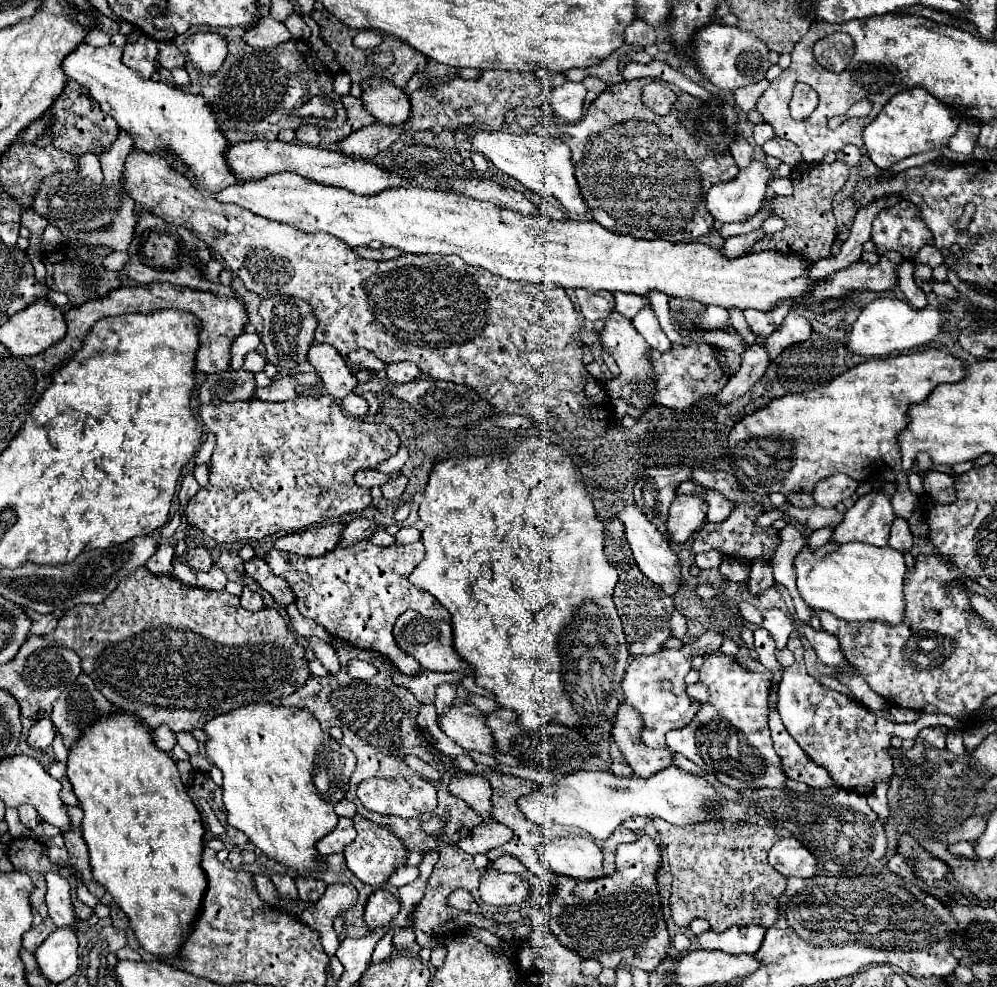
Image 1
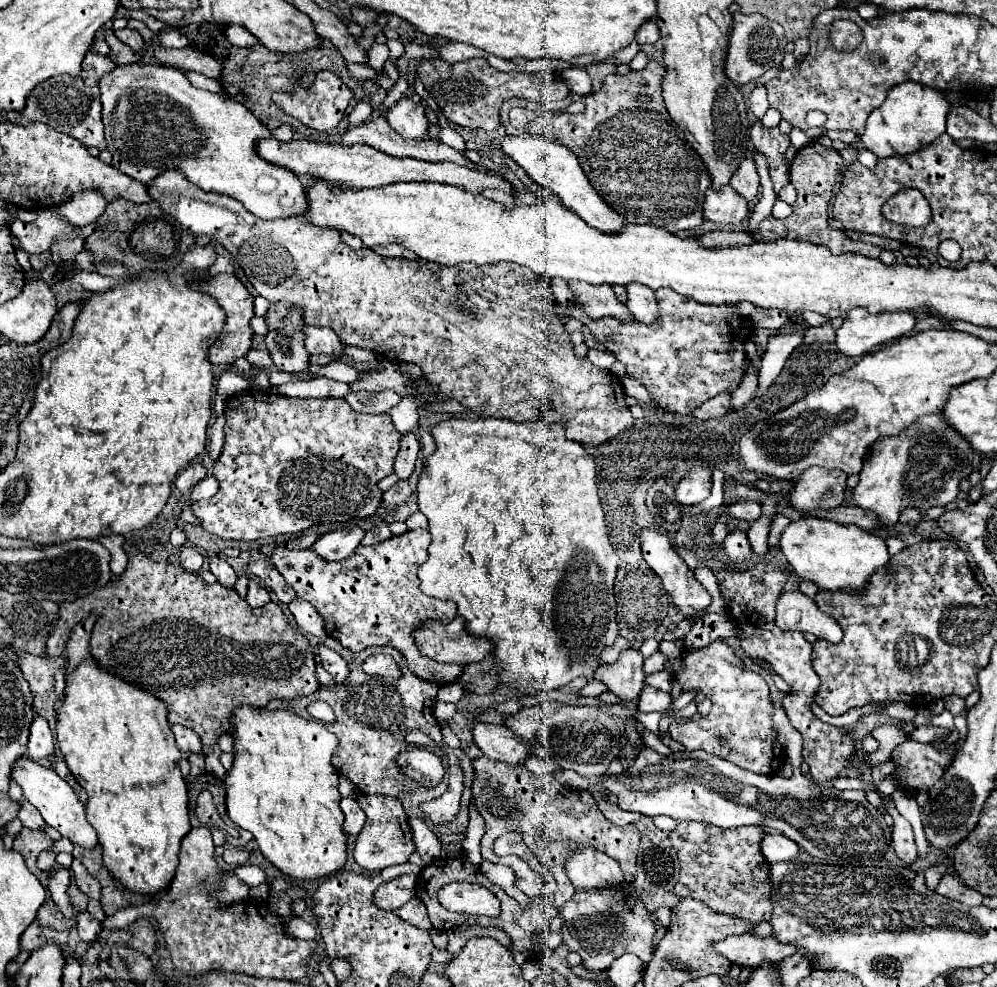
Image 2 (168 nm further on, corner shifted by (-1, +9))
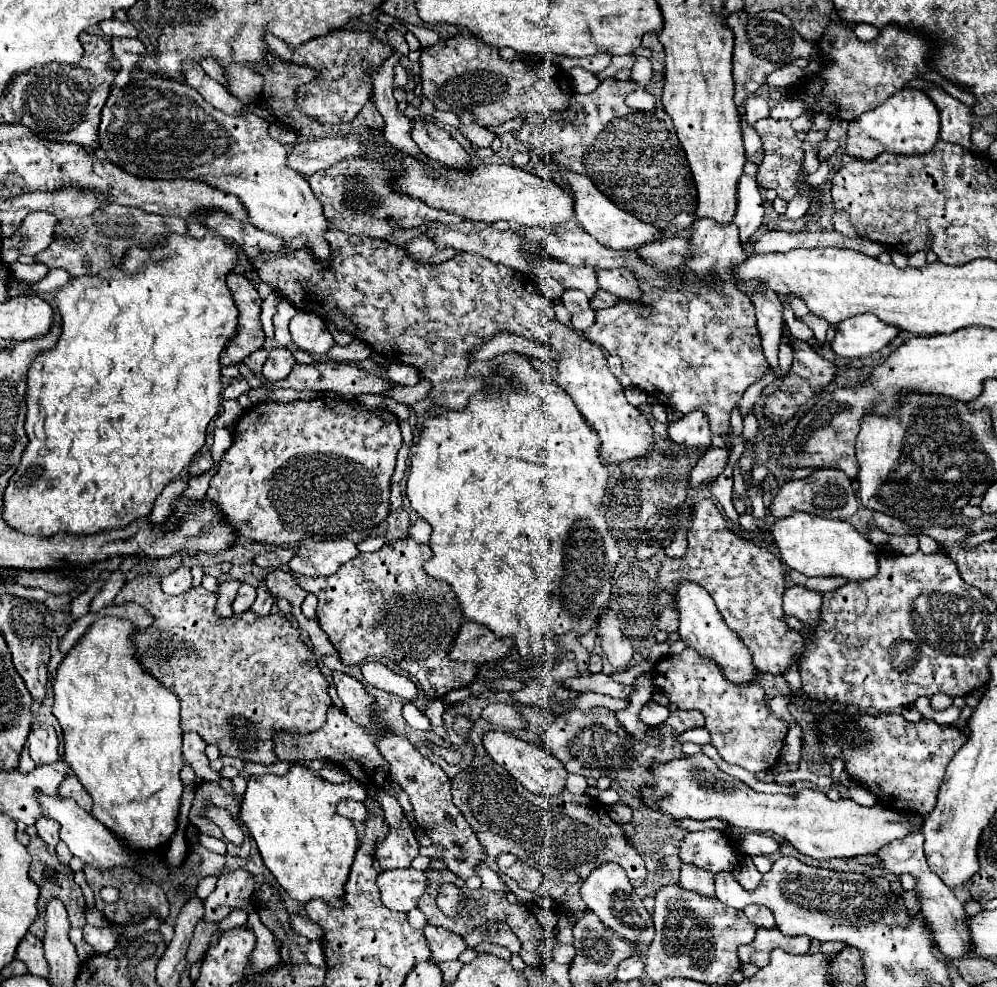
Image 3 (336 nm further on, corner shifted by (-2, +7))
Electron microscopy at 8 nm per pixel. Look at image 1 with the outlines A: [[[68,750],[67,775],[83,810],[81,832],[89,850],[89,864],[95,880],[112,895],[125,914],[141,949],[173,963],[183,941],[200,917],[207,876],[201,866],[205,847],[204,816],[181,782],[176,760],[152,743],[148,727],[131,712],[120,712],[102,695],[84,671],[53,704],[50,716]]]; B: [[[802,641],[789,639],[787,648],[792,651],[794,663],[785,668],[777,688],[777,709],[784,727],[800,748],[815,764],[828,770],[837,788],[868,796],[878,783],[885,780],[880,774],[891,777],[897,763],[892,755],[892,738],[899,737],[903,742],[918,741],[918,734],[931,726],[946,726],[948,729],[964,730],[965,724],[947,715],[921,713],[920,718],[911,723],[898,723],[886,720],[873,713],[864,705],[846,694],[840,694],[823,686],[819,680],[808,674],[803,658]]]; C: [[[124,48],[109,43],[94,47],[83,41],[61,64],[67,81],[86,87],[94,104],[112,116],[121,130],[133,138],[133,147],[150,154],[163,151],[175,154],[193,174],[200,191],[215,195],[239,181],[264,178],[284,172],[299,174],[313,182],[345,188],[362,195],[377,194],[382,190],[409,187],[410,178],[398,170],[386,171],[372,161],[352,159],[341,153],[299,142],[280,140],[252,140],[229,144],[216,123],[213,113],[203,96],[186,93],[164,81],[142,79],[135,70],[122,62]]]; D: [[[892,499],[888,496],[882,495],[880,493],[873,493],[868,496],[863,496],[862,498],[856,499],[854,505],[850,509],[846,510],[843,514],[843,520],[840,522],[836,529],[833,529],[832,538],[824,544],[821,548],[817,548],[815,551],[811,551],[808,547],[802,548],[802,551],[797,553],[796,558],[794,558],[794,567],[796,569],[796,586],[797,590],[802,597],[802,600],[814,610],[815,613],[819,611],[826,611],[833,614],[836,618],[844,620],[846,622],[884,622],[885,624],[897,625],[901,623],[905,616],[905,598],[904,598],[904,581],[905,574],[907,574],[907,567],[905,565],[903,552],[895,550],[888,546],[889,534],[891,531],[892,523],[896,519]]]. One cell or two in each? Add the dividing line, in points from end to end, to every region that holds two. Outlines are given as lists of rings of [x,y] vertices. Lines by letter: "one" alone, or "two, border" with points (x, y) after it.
A: two, border (120, 712), (103, 716), (90, 726), (77, 740), (75, 745), (68, 750)
B: one
C: two, border (229, 144), (224, 151), (224, 158), (227, 168), (239, 180)
D: two, border (828, 541), (834, 543), (859, 541), (872, 545), (886, 545)

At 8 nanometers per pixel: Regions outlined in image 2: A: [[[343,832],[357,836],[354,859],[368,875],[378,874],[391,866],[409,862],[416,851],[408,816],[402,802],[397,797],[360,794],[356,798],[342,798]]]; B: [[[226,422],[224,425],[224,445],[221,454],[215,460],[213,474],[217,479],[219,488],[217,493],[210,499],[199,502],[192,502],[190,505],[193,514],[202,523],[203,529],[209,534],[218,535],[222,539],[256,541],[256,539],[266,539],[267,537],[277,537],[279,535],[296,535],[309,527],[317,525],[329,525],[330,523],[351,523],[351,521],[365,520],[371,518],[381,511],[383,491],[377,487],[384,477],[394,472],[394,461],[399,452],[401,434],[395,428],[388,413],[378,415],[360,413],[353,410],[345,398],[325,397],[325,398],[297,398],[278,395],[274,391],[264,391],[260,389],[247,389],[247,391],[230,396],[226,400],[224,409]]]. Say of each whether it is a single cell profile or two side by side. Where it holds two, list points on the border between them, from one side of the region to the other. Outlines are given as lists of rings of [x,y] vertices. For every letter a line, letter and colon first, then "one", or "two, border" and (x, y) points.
A: two, border (356, 798), (356, 802), (366, 815), (357, 835)
B: one

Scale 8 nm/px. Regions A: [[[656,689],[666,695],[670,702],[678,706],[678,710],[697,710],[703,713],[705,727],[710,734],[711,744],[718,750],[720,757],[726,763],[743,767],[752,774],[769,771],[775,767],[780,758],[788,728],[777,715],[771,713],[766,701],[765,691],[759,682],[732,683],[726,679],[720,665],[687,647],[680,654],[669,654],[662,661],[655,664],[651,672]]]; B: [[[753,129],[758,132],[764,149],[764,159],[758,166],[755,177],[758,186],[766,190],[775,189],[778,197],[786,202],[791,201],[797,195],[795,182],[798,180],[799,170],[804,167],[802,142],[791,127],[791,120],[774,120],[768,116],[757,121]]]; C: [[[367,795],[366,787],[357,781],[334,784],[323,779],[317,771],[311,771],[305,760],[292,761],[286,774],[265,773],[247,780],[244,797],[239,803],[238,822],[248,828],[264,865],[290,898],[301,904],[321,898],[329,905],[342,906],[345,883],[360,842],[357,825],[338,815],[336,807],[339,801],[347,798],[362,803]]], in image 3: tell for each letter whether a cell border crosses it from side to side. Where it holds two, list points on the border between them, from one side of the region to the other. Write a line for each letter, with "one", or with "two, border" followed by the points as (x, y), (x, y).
A: one
B: one
C: one

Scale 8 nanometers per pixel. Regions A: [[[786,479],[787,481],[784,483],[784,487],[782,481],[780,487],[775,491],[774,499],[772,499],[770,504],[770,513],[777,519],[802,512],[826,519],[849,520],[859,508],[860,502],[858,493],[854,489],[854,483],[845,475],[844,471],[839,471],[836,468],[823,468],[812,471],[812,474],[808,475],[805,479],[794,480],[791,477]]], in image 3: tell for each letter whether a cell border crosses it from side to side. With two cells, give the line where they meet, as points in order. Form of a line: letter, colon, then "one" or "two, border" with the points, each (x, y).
A: one

